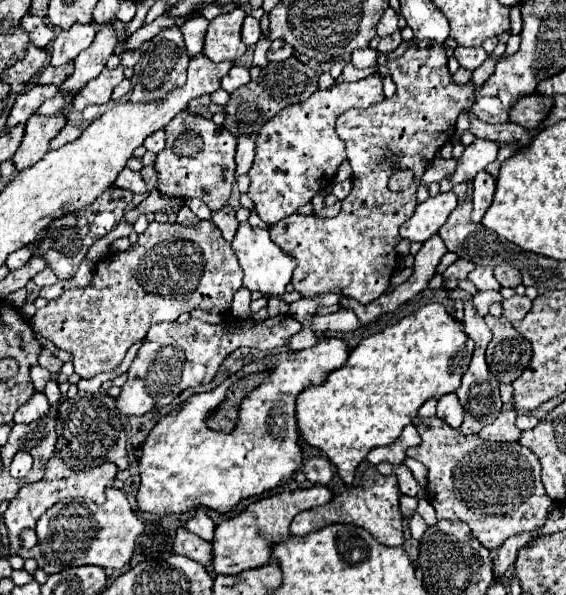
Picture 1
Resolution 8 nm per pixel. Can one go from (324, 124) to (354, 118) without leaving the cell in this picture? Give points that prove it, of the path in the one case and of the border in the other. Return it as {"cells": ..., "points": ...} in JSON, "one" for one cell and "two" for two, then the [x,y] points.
{"cells":"two","points":[[347,159],[344,141],[338,136],[335,129],[336,120],[352,108],[366,109],[374,106],[374,104],[379,104],[385,98]]}

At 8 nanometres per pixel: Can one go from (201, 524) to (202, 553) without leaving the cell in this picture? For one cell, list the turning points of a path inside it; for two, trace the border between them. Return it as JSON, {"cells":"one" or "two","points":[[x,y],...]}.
{"cells":"two","points":[[182,526],[184,528],[187,528],[188,532],[196,534],[196,536],[201,536],[204,540],[207,540],[208,542],[212,541]]}

